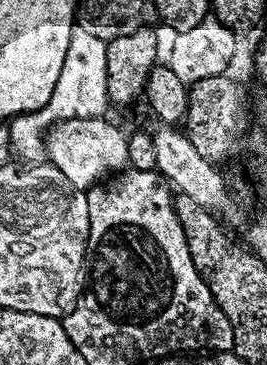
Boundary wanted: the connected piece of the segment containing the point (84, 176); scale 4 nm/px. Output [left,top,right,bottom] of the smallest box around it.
[46,117,128,188]

